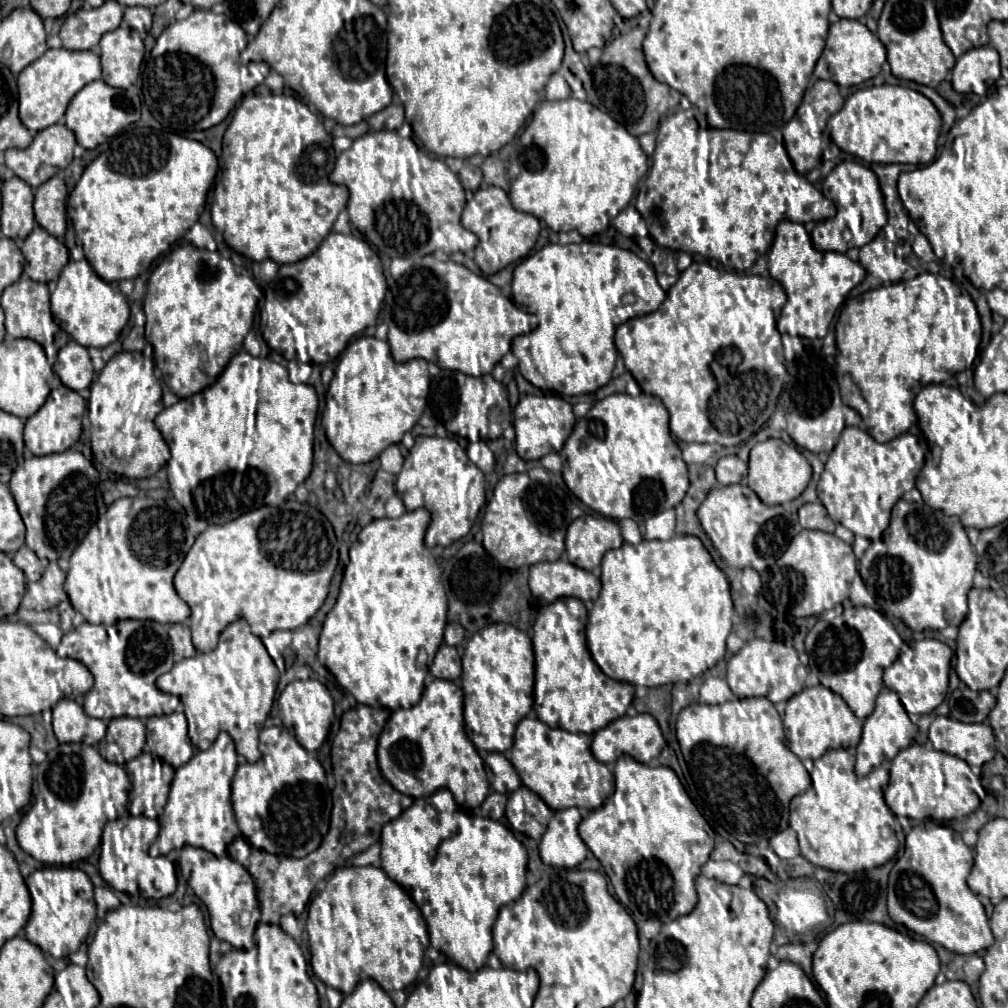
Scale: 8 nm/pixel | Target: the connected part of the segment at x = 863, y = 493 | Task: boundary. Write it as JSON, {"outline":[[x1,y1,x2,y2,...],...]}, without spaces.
{"outline":[[846,427,842,431,842,435,838,439,838,443,832,453,828,457,828,465,818,481,818,499,822,501,822,505,826,507,830,519,834,523,844,525,846,529,850,529,854,535,862,535,868,539,878,539,880,535,888,527,890,522,890,511,894,507,894,503,910,489,914,489,916,483,916,475,922,469,925,456,928,451,926,440,921,439,911,433,904,433,888,443,878,443,874,441,864,429,860,427]]}

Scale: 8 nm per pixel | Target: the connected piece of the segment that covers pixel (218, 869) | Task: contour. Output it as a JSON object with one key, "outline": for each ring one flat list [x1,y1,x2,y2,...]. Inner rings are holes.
{"outline":[[192,846,182,849,178,866,181,876,188,881,198,899,208,907,210,929,215,937,228,941,232,947,250,949,254,945,252,935,260,923,260,907,250,873,228,855,216,857,204,849]]}

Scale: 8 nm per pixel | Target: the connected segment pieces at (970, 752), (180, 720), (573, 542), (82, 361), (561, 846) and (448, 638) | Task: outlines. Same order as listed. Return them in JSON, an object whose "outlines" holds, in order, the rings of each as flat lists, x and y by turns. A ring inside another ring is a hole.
{"outlines":[[[936,717,928,739,934,749,956,755,968,765,984,765,994,757,994,733,984,723,960,723,950,717]],[[176,711,162,717,152,717,146,721,146,739,152,755,158,755,174,769,184,765,194,749,188,737,186,717,184,713]],[[584,515,570,523,566,533,568,561,592,571,600,565,608,549,618,549,624,543,620,525,608,517]],[[76,341,66,343,58,351,54,371,60,377,60,381,74,391,90,387,90,383,94,379,94,369,92,369,92,363,90,363,88,349,82,347,80,343,76,343]],[[576,807,560,809,548,823,546,833,538,845,540,857,550,867,572,869,586,857,586,843,578,835,580,811]],[[448,623,446,631,444,631,444,641,446,645,458,645,464,639,464,629,460,627,460,623]]]}

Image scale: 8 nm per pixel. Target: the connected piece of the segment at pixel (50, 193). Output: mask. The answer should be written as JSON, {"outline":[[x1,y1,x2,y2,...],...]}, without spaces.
{"outline":[[52,177,36,189,34,197,36,221,50,235,62,239,66,233,66,183,60,177]]}

